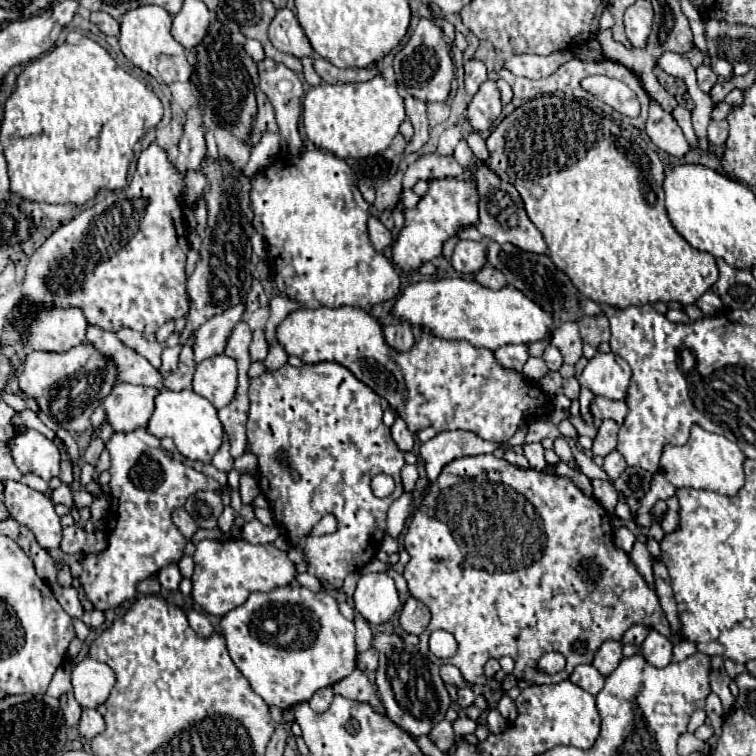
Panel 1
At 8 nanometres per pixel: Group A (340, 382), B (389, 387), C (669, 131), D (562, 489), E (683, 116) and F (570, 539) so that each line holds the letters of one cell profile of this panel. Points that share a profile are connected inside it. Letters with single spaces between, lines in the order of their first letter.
A
B
C
D F
E

